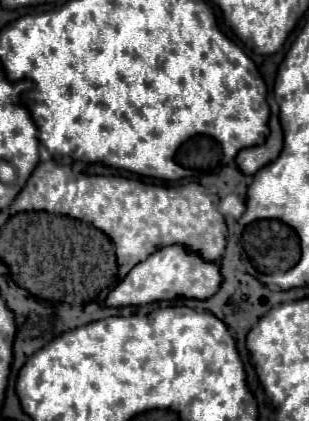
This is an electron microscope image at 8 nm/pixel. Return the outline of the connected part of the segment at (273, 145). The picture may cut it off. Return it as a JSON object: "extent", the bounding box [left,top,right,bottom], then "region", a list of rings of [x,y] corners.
{"extent":[237,116,283,176],"region":[[[271,116],[269,120],[269,128],[271,134],[265,140],[265,144],[257,146],[257,148],[247,148],[245,152],[237,154],[237,166],[241,168],[241,172],[245,176],[253,176],[259,168],[263,168],[265,164],[269,164],[271,160],[275,160],[283,148],[283,134],[281,134],[281,124],[275,116]]]}

